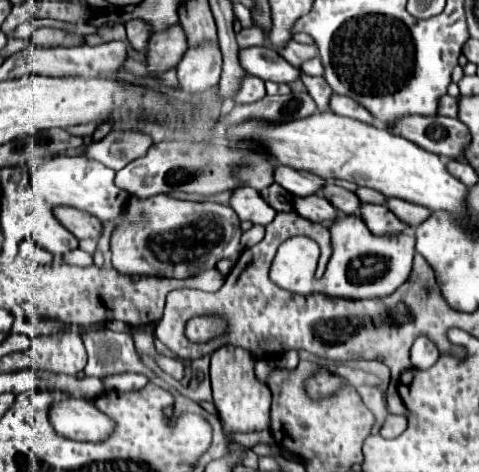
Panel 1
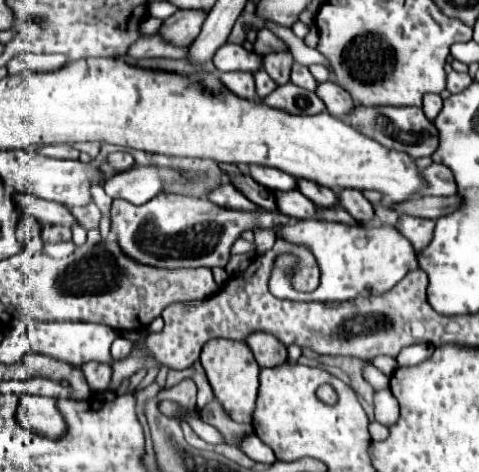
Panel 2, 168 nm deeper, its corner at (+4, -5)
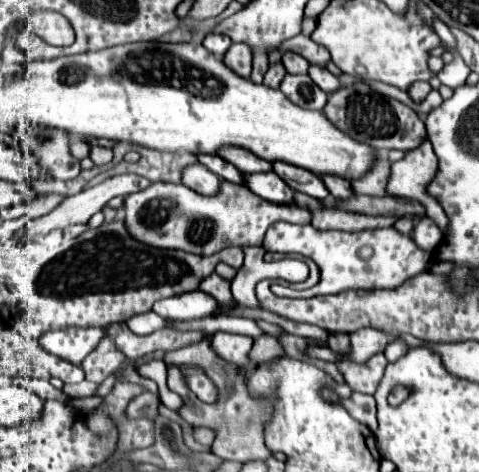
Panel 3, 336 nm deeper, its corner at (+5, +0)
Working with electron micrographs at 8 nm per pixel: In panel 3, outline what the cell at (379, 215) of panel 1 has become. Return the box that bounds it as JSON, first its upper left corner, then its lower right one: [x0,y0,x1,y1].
[321,175,353,197]

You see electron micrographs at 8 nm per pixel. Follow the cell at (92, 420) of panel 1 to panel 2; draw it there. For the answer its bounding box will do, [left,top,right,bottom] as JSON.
[18,396,68,438]

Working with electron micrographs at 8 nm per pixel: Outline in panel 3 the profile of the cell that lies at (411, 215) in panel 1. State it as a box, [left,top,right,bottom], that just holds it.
[413,217,443,251]

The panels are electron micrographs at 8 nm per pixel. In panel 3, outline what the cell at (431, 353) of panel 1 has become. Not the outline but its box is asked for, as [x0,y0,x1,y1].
[385,339,407,363]

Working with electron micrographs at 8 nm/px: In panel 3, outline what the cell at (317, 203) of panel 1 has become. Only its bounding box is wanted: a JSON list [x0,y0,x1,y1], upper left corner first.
[245,171,293,203]

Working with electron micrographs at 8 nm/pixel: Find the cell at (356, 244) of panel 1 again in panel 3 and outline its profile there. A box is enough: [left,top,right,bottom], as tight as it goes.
[263,223,435,299]

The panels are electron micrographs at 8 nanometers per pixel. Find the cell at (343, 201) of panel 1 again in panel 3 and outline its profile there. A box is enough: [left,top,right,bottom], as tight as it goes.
[273,161,329,199]

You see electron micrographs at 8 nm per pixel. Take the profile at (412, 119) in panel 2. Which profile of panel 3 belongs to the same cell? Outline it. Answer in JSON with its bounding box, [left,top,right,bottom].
[323,81,427,151]

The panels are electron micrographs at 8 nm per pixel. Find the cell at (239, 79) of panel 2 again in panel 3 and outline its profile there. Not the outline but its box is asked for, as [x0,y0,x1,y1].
[223,43,251,77]

